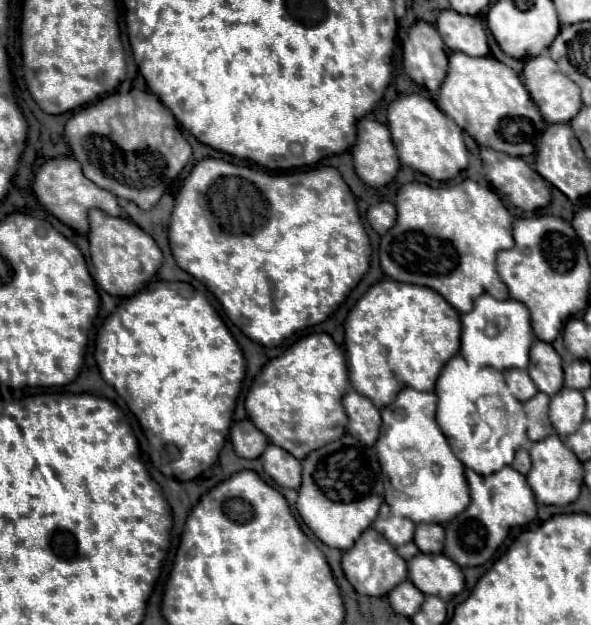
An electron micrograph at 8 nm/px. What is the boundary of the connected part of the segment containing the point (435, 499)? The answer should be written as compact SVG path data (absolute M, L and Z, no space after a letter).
M404 387L396 401L388 407L382 409L382 431L380 437L374 445L382 473L388 477L388 487L386 487L386 503L390 505L394 515L402 515L406 519L412 519L414 523L438 523L444 525L458 511L464 511L470 503L470 491L464 479L464 465L460 459L454 455L454 449L450 447L446 435L442 429L436 425L436 395L434 393L424 393L416 391L412 387Z

